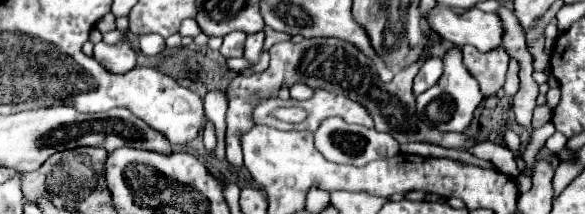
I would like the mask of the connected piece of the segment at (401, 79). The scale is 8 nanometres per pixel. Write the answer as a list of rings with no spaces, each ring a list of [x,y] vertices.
[[[304,39],[302,43],[284,41],[284,43],[272,45],[270,47],[270,67],[264,73],[258,73],[256,77],[254,75],[250,75],[250,77],[236,75],[228,85],[228,101],[230,101],[228,113],[226,113],[226,123],[228,123],[226,159],[228,159],[228,163],[236,169],[244,167],[240,135],[250,129],[254,107],[258,107],[258,103],[262,103],[264,99],[276,97],[284,85],[292,87],[294,83],[304,83],[312,89],[326,89],[330,93],[338,93],[338,95],[344,95],[348,99],[362,103],[366,107],[366,111],[370,111],[370,115],[376,123],[374,127],[378,131],[390,133],[398,143],[426,141],[426,143],[434,143],[434,145],[442,145],[442,147],[460,147],[460,149],[474,147],[478,143],[478,139],[472,139],[466,133],[440,133],[436,129],[426,127],[418,119],[416,97],[412,93],[412,79],[416,77],[422,63],[426,61],[430,45],[432,43],[428,41],[418,63],[412,63],[410,67],[406,67],[406,71],[400,71],[390,83],[380,81],[374,61],[370,57],[366,57],[364,53],[358,53],[358,49],[354,45],[344,43],[340,39]]]

